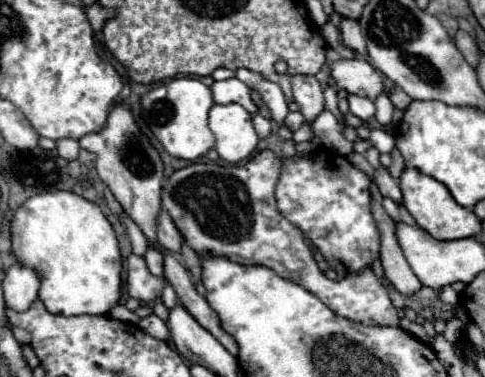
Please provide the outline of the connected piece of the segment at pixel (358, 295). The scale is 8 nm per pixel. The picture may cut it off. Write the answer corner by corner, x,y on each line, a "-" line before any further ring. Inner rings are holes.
271,149
259,151
243,165
221,167
211,163
193,163
175,171
165,181
161,207
171,215
185,243
195,249
199,259
225,257
241,265
269,267
277,275
299,283
309,293
317,295
341,317
371,325
399,327
399,313
387,295
387,287
371,267
355,273
347,271
341,281
327,279
321,273
303,231
289,223
277,209
275,185
281,169
283,161

